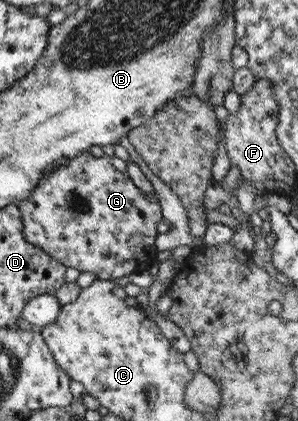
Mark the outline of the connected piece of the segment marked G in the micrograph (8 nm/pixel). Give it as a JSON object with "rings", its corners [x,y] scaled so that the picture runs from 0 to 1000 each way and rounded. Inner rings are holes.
{"rings":[[[268,359],[248,373],[232,375],[215,390],[188,397],[171,411],[154,411],[148,420],[134,420],[134,430],[121,435],[121,444],[107,447],[94,468],[74,480],[57,482],[70,523],[74,523],[74,556],[87,575],[107,577],[114,584],[144,594],[161,608],[188,615],[201,627],[218,634],[255,637],[262,646],[309,646],[322,663],[336,665],[393,665],[406,656],[426,656],[440,646],[453,644],[450,634],[483,641],[497,627],[510,627],[520,613],[517,565],[523,565],[523,532],[544,520],[537,506],[537,487],[530,487],[527,466],[517,461],[510,468],[483,463],[456,439],[443,432],[443,425],[426,411],[399,409],[369,392],[362,371],[315,373],[295,363],[295,359]]]}

